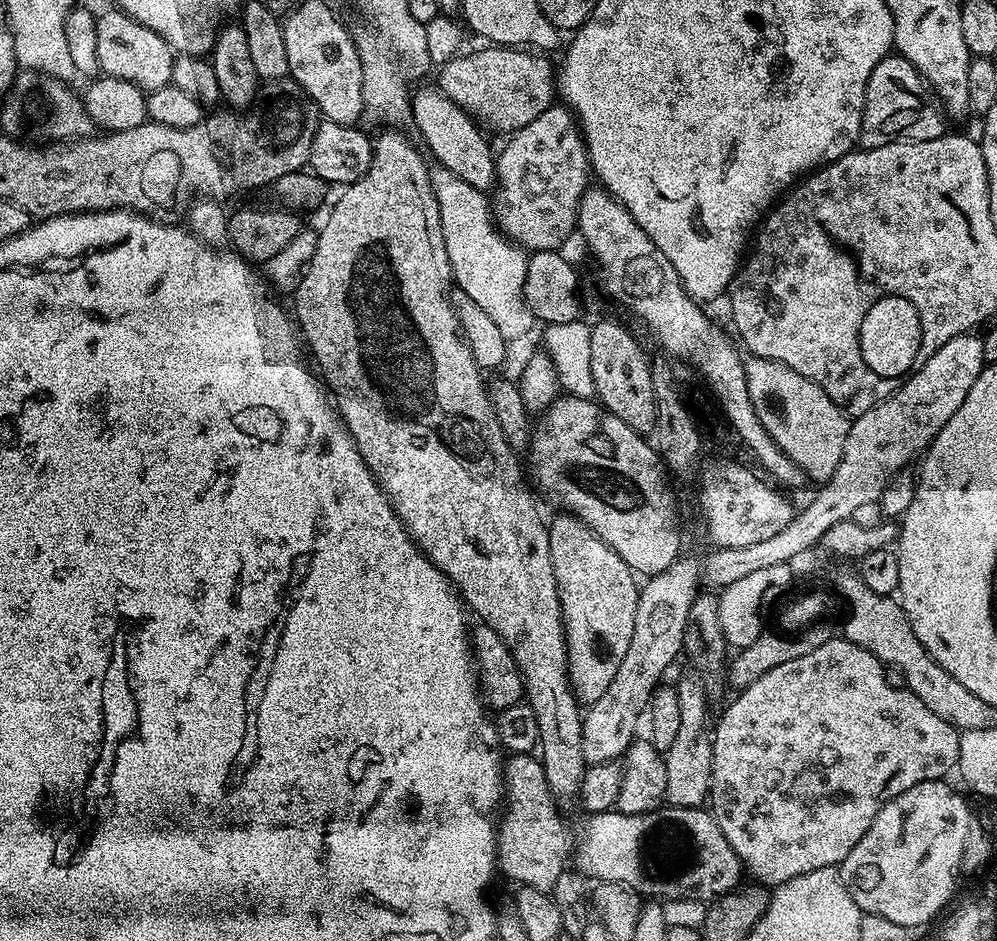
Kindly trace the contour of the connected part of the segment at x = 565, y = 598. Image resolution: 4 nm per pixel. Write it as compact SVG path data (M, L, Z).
M571 514L559 515L547 525L550 562L554 566L560 614L564 618L564 640L568 643L568 682L577 701L587 706L606 694L610 682L614 682L614 674L618 674L618 666L622 666L622 658L626 658L626 650L630 650L640 588L632 567L609 544L602 542L602 538L595 536L587 524Z

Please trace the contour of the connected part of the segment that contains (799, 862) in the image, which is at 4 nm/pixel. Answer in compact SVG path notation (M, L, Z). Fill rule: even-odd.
M833 638L830 642L826 642L826 646L818 646L818 650L814 650L811 654L802 654L802 658L794 658L790 662L782 662L782 666L774 666L774 670L766 670L766 674L762 674L762 678L758 678L756 682L750 682L750 686L739 689L735 693L736 697L728 704L728 709L720 716L720 721L715 721L714 731L711 733L712 741L712 786L710 789L710 811L713 818L718 822L718 830L722 830L722 834L726 834L726 842L730 842L730 846L734 850L734 854L738 854L743 871L752 875L751 879L761 886L775 886L782 882L790 882L790 878L798 878L798 874L810 874L810 870L822 870L823 868L835 868L846 858L846 854L850 854L850 850L854 850L854 846L858 846L858 838L862 838L862 834L866 834L866 830L870 828L870 822L874 822L874 818L878 814L878 810L883 804L892 800L898 794L902 794L906 790L910 790L910 786L918 786L927 780L944 780L947 772L957 767L959 762L959 740L961 733L954 726L950 726L950 722L942 722L942 718L938 718L938 714L934 714L925 706L919 698L914 698L914 694L907 688L895 688L890 686L890 682L886 682L884 677L885 665L870 653L869 650L863 649L862 646L855 645L854 642L845 638Z

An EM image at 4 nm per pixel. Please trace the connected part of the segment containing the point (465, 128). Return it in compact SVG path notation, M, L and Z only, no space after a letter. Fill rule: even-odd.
M439 86L420 88L411 93L412 118L411 123L416 124L420 136L424 139L423 147L430 153L431 159L441 168L446 168L458 174L464 182L481 190L488 190L496 182L496 156L494 148L488 145L483 136L481 125L473 120L467 112L452 101Z

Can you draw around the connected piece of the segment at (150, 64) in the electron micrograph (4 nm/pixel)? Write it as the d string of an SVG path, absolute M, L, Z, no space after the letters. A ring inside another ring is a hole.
M111 11L99 13L96 16L98 62L101 73L114 78L122 78L126 82L134 82L134 86L144 89L145 93L171 84L174 70L174 49L154 30L142 26L125 12Z

